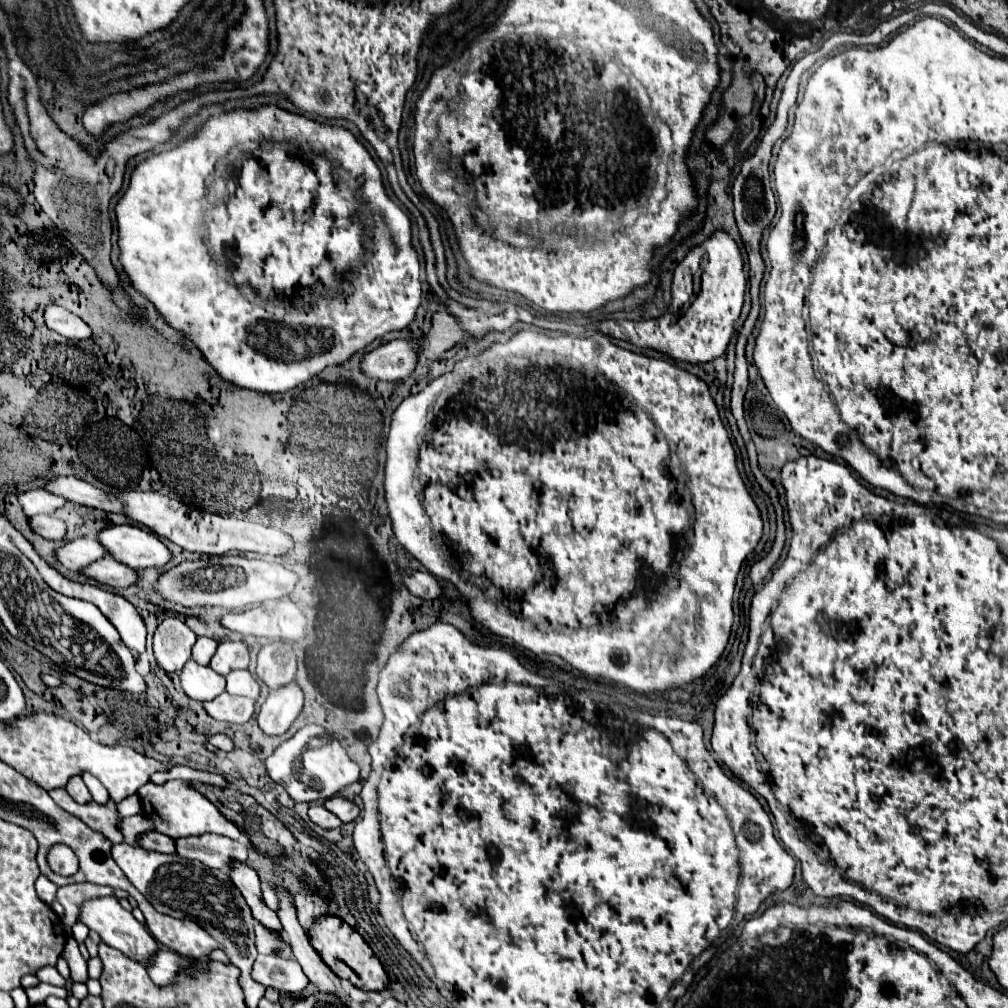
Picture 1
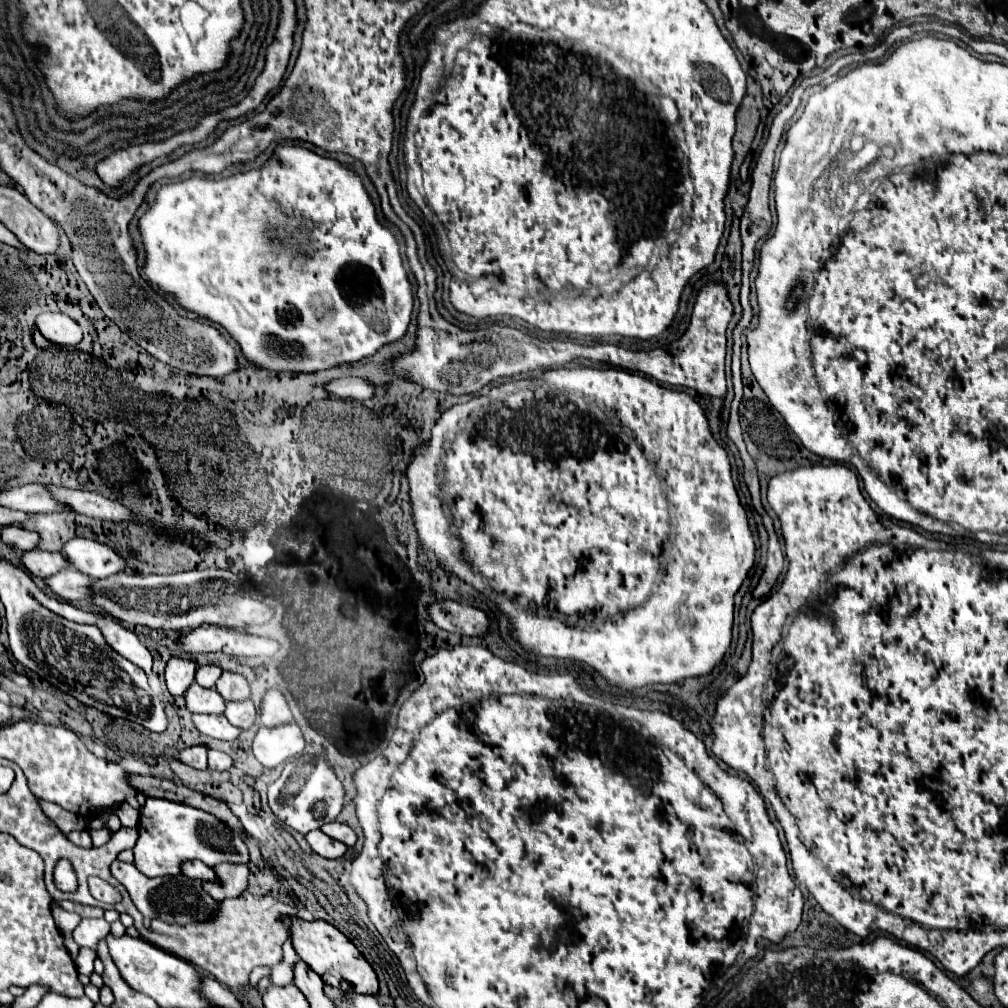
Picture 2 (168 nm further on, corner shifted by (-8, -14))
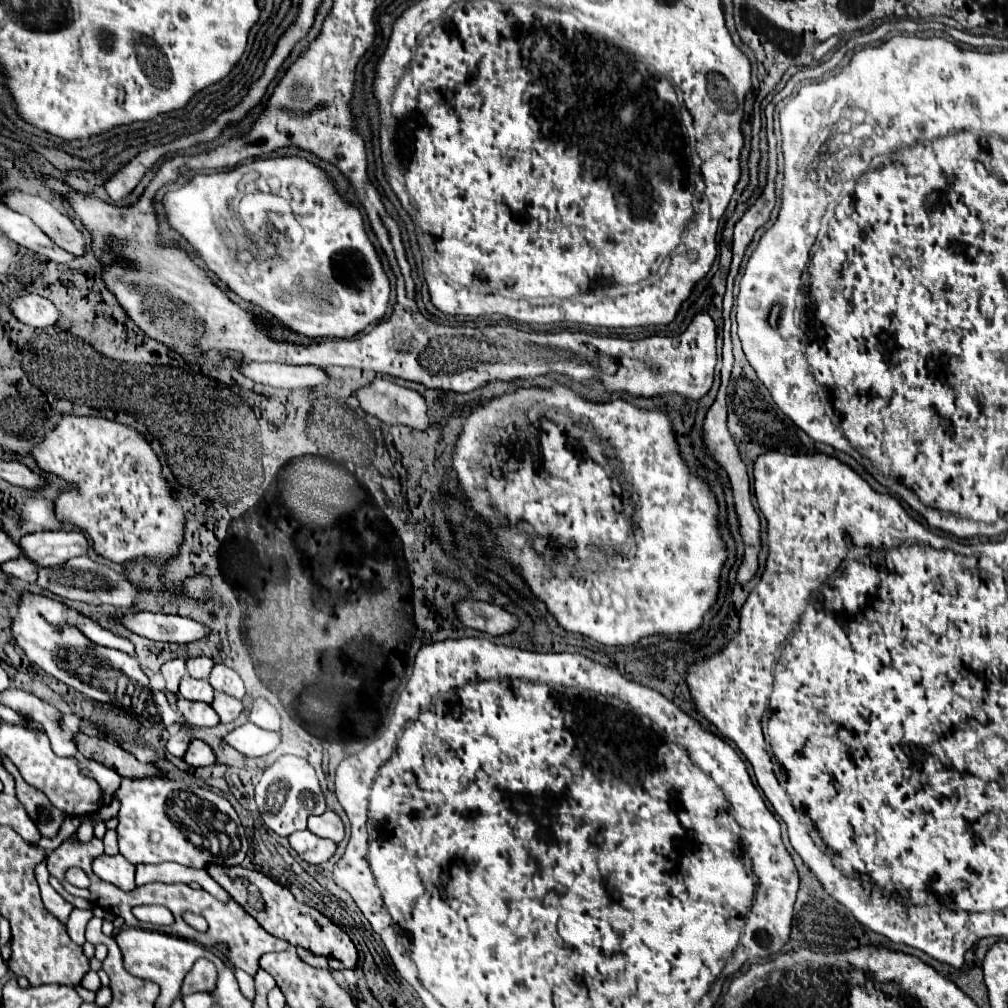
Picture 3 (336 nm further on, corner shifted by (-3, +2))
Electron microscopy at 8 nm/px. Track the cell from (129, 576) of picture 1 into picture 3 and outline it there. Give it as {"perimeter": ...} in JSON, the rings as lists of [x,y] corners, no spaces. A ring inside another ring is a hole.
{"perimeter":[[[21,556],[17,560],[5,562],[1,568],[3,568],[3,572],[7,576],[15,576],[15,578],[21,578],[21,580],[27,580],[27,582],[35,582],[35,576],[37,576],[41,566],[39,564],[31,564],[31,560]]]}

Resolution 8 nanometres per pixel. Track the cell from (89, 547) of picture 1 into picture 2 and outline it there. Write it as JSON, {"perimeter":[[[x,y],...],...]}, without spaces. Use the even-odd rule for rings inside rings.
{"perimeter":[[[28,550],[28,552],[20,552],[18,554],[22,568],[32,574],[32,576],[42,576],[48,578],[52,576],[52,572],[58,572],[64,566],[64,556],[60,556],[60,552],[42,552],[42,550]]]}

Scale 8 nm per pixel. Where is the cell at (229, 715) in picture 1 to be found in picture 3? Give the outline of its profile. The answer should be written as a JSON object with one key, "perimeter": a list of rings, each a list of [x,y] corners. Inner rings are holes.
{"perimeter":[[[177,700],[179,710],[183,712],[185,720],[193,726],[217,726],[219,724],[219,716],[213,712],[213,708],[209,704],[203,702],[191,702],[191,700]]]}

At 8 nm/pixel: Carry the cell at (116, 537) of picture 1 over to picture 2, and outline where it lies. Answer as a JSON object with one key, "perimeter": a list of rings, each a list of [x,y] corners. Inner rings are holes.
{"perimeter":[[[84,538],[68,540],[60,552],[68,560],[70,568],[90,578],[108,578],[126,566],[126,560],[120,554],[112,552],[112,548]]]}

